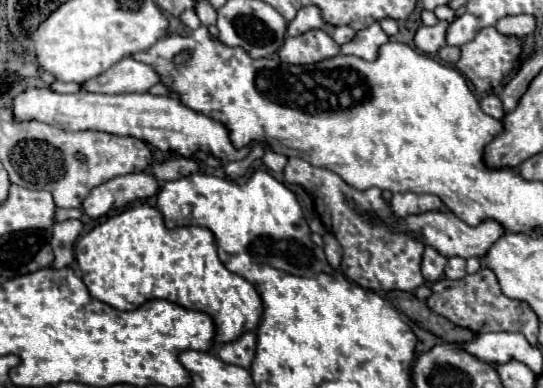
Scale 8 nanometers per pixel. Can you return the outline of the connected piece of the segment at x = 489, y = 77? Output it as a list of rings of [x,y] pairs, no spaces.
[[[486,26],[484,30],[480,30],[476,34],[476,38],[472,42],[464,44],[460,50],[462,50],[462,56],[456,64],[456,68],[472,82],[472,86],[478,94],[490,94],[502,84],[502,80],[514,70],[514,64],[520,60],[522,40],[516,36],[500,34],[494,26]]]

